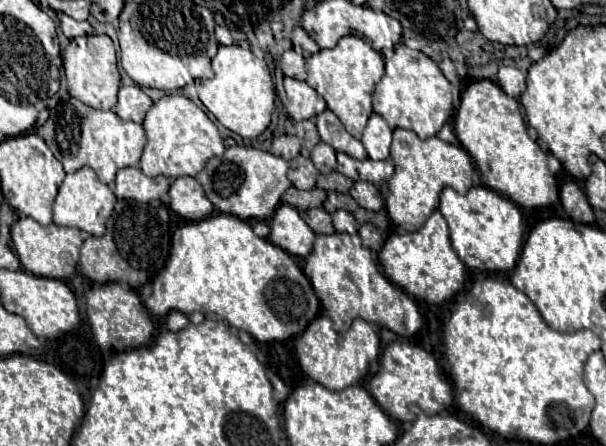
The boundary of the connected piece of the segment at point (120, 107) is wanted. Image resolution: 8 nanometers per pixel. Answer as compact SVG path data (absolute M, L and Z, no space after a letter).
M122 85L118 91L118 103L114 107L114 113L120 119L142 123L150 105L152 99L138 85Z

